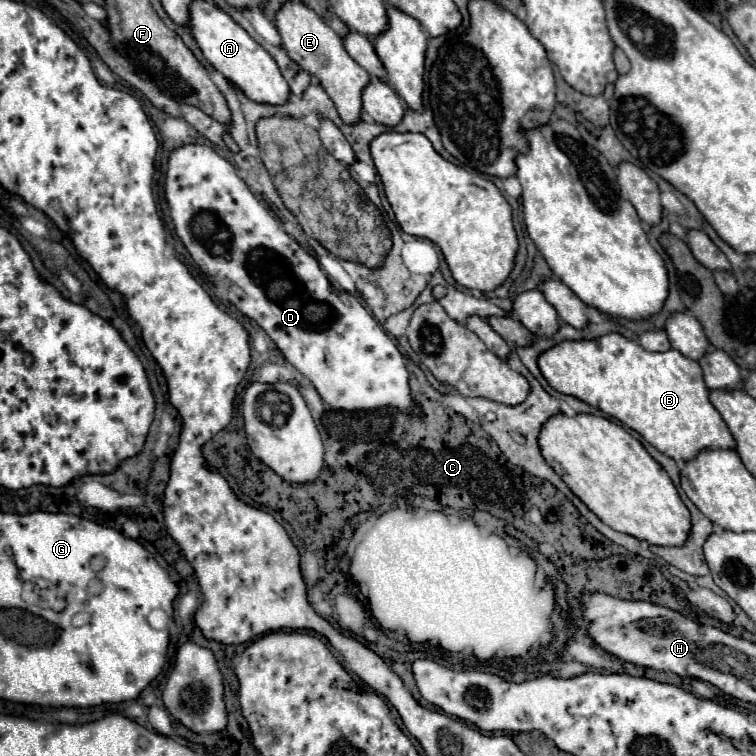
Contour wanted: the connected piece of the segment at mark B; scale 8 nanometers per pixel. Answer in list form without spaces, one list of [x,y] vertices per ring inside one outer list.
[[[610,332],[598,336],[596,340],[564,340],[540,354],[538,366],[554,390],[576,396],[586,404],[600,408],[604,414],[618,418],[624,426],[636,430],[656,450],[672,456],[680,464],[696,456],[702,448],[734,448],[726,422],[708,400],[708,388],[700,376],[700,366],[674,348],[666,352],[648,352],[630,338]]]

